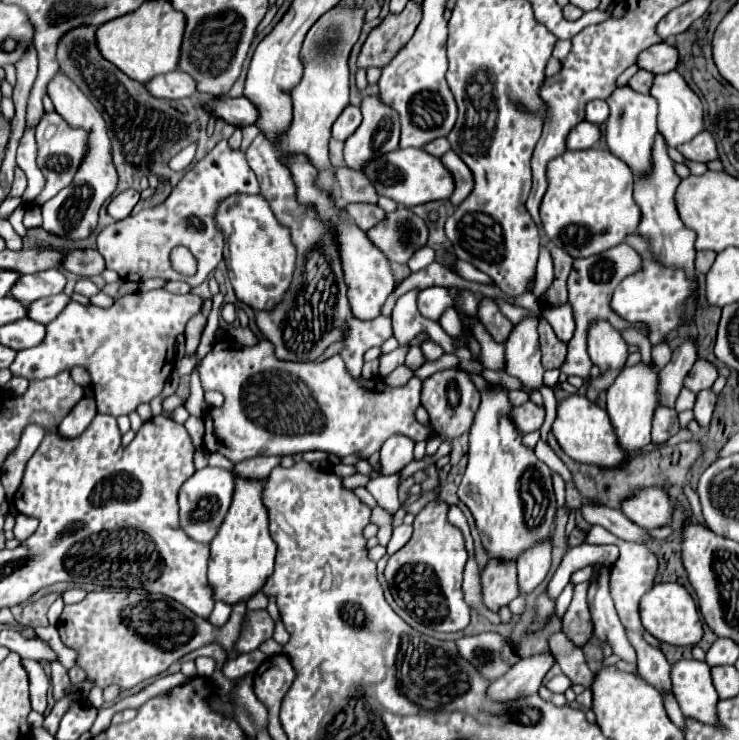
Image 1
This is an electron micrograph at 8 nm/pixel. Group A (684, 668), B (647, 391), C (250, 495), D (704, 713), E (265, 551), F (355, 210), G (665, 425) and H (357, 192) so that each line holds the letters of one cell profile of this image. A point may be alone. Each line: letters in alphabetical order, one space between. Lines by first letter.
A D
B
C E
F
G
H

